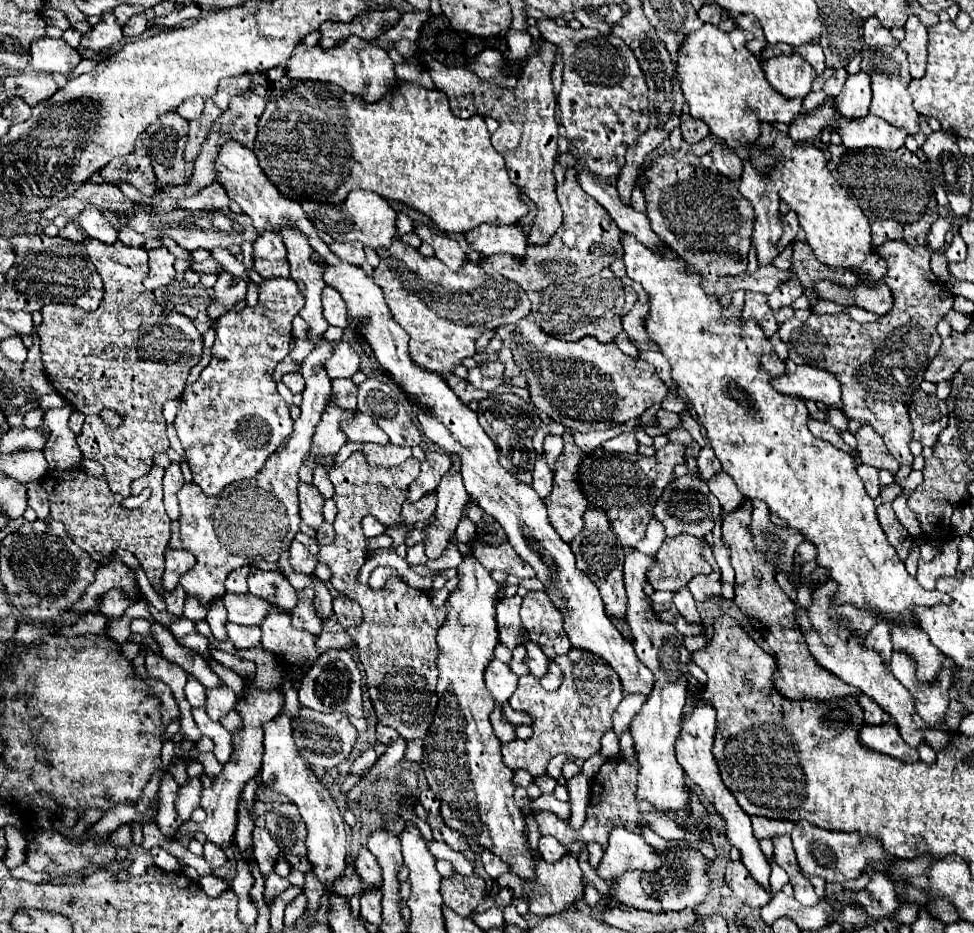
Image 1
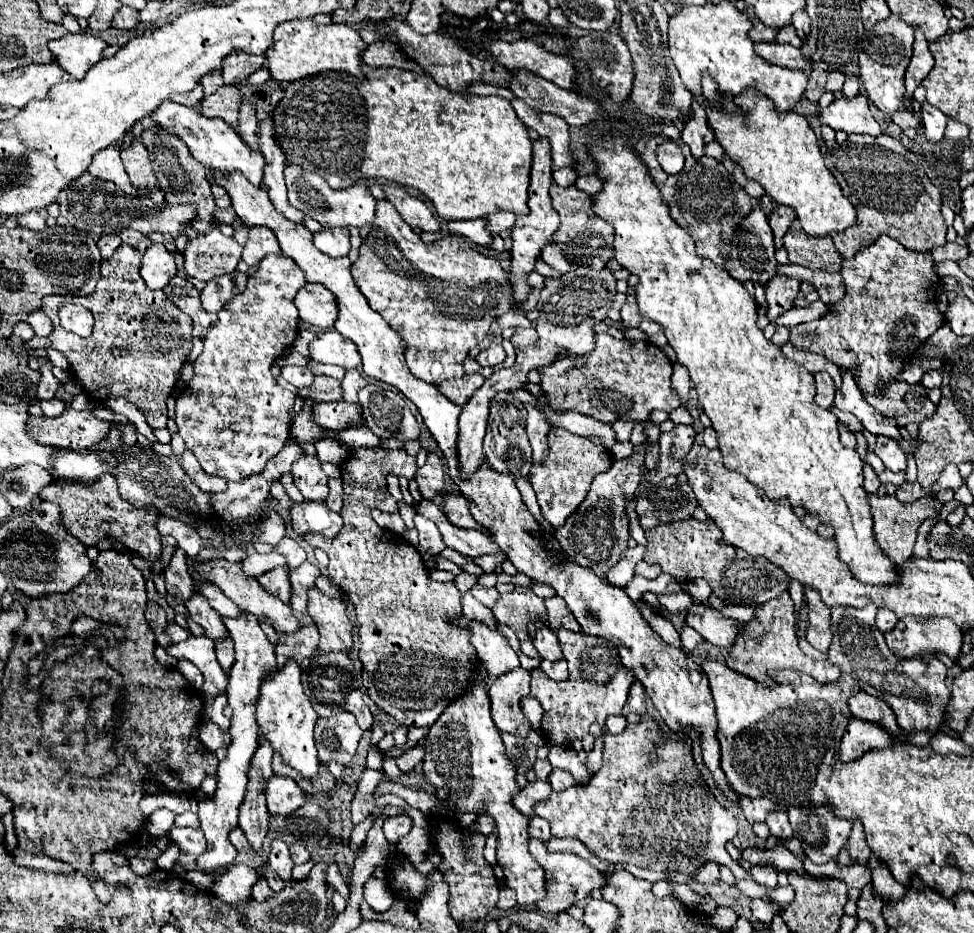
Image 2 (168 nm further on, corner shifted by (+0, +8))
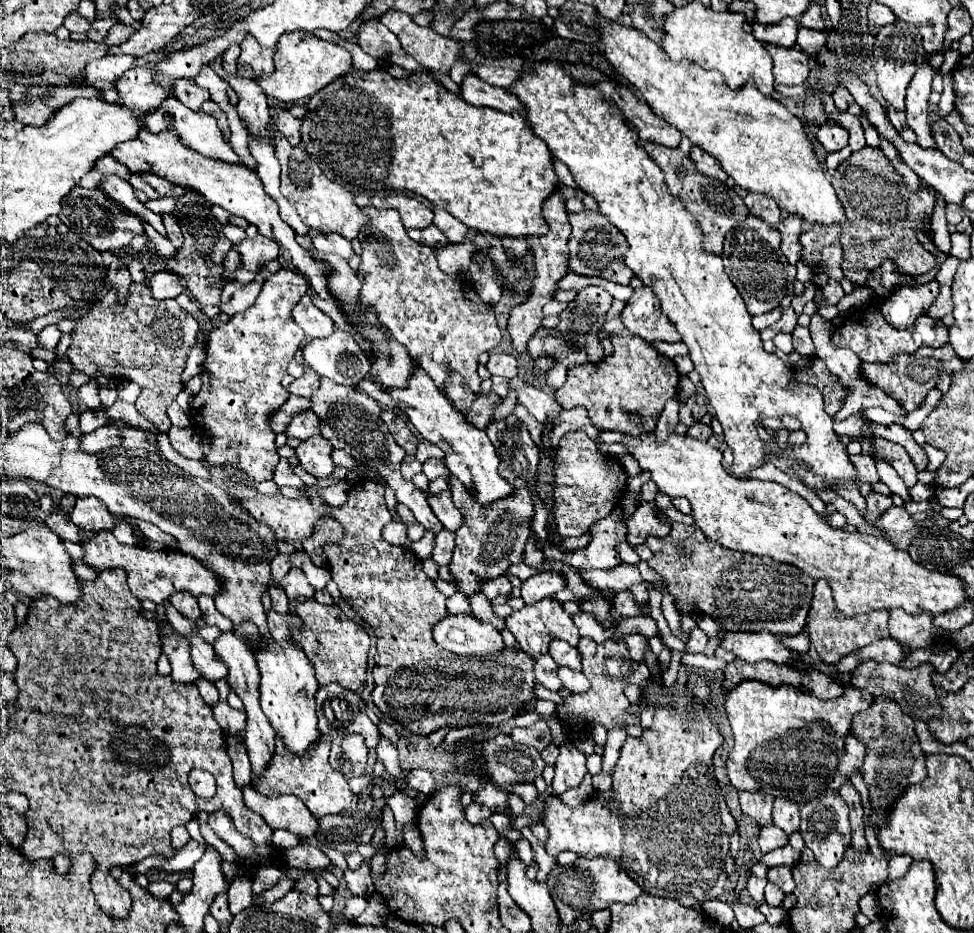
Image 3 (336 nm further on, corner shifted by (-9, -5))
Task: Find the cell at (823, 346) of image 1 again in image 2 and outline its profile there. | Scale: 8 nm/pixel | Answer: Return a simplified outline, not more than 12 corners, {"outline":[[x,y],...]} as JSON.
{"outline":[[881,236],[789,342],[897,380],[943,326],[931,252]]}

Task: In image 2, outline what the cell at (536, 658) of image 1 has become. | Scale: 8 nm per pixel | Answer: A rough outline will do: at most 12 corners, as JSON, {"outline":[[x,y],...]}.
{"outline":[[537,630],[533,644],[543,660],[563,658],[557,634]]}

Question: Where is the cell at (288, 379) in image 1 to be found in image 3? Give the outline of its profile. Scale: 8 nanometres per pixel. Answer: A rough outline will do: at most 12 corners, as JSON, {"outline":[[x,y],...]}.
{"outline":[[314,371],[294,379],[288,391],[292,395],[312,397],[320,385]]}

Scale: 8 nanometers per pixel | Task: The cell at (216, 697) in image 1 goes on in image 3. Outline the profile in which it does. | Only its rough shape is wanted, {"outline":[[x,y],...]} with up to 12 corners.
{"outline":[[194,631],[188,637],[192,665],[200,677],[216,683],[228,669],[212,645]]}

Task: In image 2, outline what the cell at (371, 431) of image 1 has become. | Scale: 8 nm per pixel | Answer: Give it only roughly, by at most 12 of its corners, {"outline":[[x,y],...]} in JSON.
{"outline":[[345,400],[319,402],[313,422],[343,430],[361,426],[361,408]]}

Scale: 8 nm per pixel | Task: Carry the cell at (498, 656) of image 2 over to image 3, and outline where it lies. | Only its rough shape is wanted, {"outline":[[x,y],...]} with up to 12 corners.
{"outline":[[446,615],[434,641],[456,655],[506,649],[502,635],[472,615]]}

